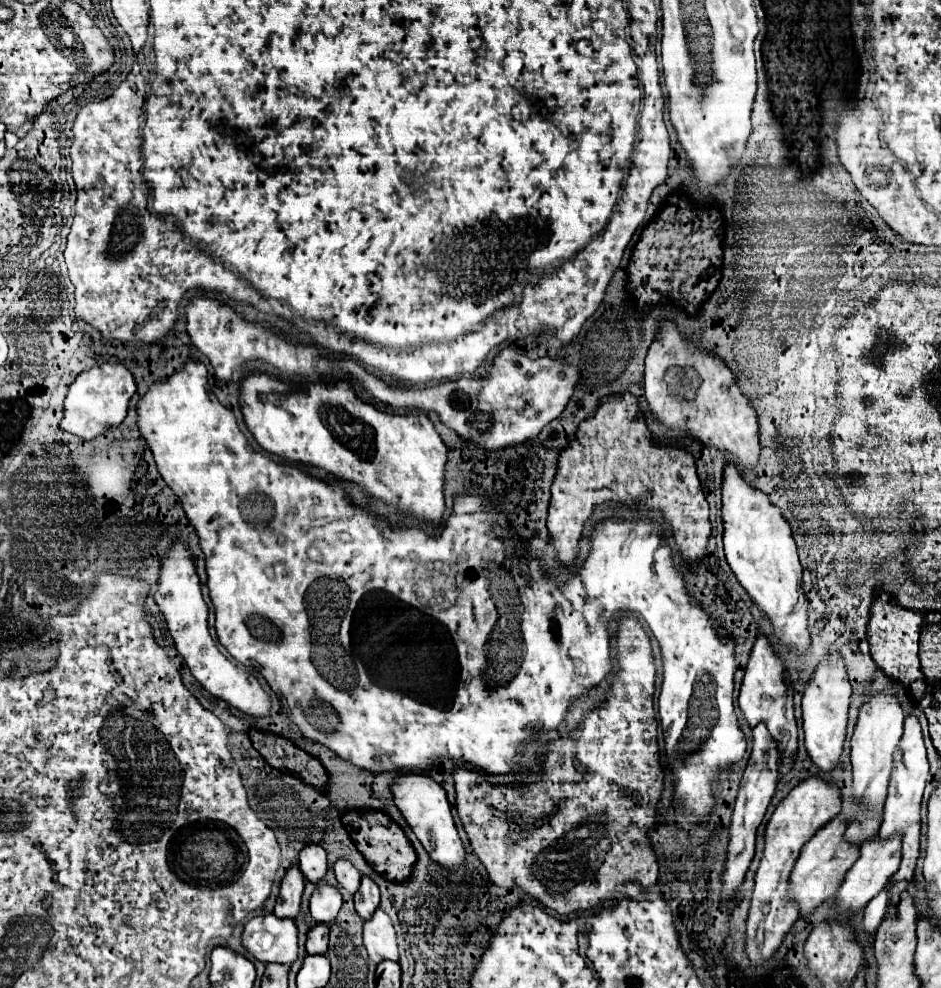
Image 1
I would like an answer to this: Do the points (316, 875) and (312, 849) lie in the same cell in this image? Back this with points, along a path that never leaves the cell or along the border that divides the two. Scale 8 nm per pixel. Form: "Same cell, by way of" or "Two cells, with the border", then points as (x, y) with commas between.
Same cell, by way of (320, 871)

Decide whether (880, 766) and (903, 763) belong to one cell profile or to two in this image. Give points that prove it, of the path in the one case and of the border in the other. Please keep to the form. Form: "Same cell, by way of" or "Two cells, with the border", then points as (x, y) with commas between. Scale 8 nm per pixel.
Two cells, with the border (882, 821), (884, 803), (887, 797), (887, 786), (889, 785), (890, 773), (893, 767), (893, 756), (900, 742), (900, 737), (902, 737), (905, 717)

